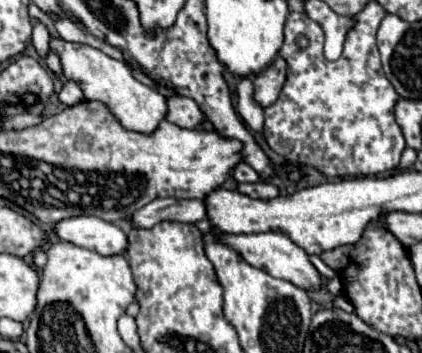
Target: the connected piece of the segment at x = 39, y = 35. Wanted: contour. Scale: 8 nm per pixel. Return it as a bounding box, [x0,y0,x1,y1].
[33,22,49,58]

